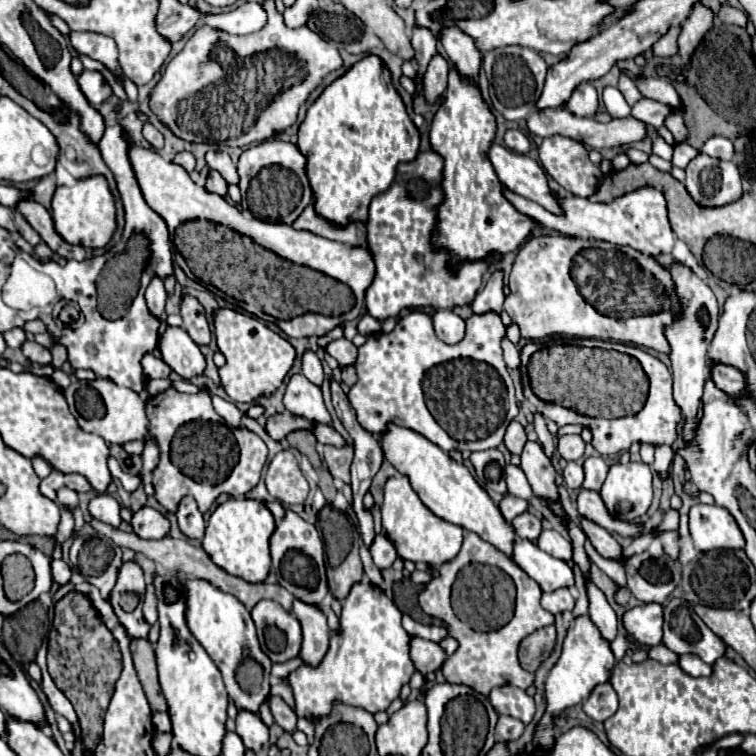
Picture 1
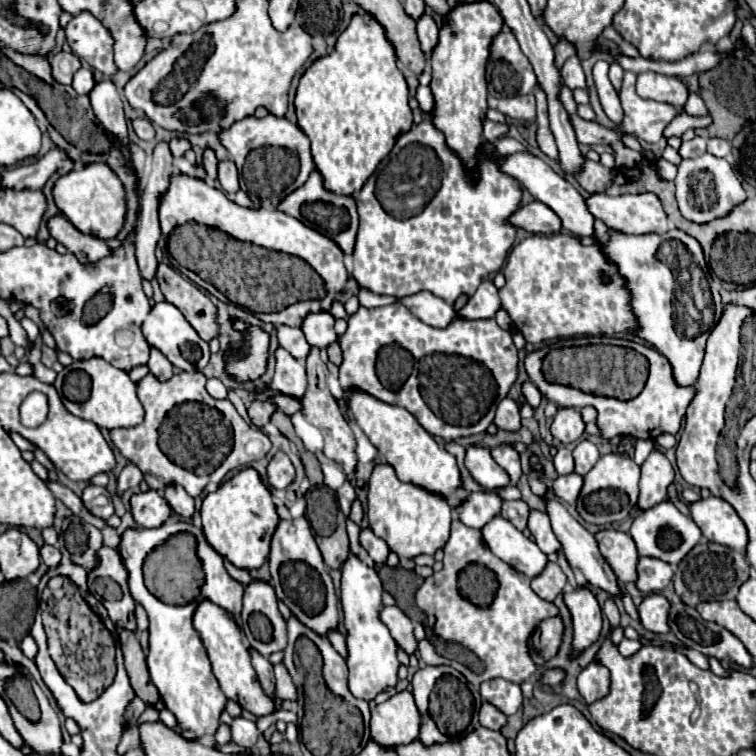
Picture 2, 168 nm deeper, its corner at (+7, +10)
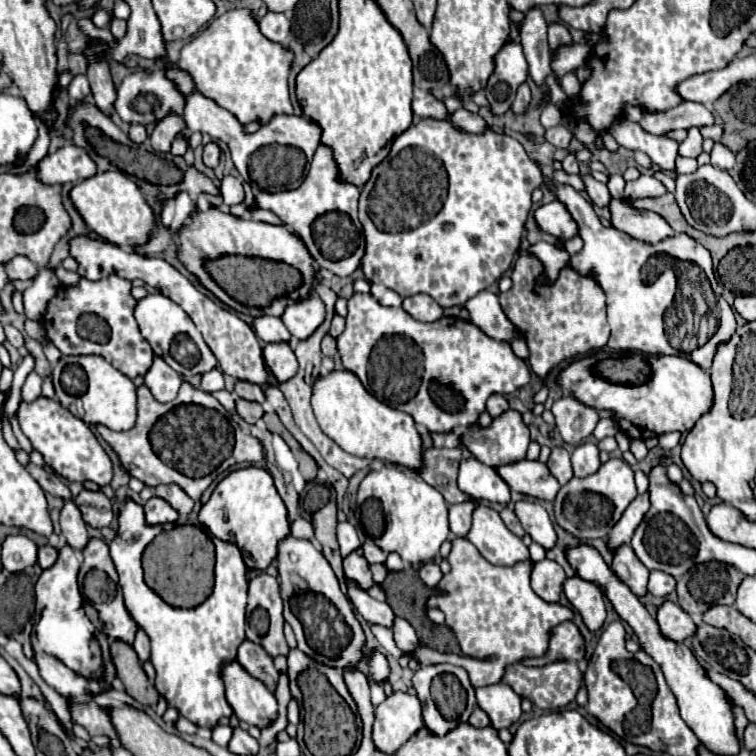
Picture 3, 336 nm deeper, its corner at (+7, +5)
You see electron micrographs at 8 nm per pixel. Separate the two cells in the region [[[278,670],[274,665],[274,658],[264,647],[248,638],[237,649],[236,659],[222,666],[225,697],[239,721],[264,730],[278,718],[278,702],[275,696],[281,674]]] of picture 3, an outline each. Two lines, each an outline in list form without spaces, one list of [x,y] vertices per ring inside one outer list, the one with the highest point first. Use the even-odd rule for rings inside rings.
[[[245,638],[237,649],[235,661],[238,661],[252,677],[262,681],[268,691],[275,694],[281,673],[274,665],[274,658],[267,653],[264,647]]]
[[[238,661],[222,666],[225,697],[239,721],[264,730],[278,718],[278,702],[262,681],[247,673]]]

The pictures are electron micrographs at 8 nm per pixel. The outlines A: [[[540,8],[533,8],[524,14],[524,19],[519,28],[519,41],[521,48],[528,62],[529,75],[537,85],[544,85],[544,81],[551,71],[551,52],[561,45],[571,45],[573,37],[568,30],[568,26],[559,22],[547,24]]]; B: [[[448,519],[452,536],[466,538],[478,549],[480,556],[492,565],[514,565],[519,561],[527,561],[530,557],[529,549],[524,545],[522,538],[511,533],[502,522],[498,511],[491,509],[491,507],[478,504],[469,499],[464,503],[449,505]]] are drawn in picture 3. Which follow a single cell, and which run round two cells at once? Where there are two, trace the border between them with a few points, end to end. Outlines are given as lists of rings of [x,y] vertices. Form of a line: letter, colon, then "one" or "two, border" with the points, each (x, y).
A: two, border (548, 24), (546, 27), (546, 37), (548, 45), (552, 50)
B: two, border (475, 502), (471, 510), (470, 526), (462, 535)

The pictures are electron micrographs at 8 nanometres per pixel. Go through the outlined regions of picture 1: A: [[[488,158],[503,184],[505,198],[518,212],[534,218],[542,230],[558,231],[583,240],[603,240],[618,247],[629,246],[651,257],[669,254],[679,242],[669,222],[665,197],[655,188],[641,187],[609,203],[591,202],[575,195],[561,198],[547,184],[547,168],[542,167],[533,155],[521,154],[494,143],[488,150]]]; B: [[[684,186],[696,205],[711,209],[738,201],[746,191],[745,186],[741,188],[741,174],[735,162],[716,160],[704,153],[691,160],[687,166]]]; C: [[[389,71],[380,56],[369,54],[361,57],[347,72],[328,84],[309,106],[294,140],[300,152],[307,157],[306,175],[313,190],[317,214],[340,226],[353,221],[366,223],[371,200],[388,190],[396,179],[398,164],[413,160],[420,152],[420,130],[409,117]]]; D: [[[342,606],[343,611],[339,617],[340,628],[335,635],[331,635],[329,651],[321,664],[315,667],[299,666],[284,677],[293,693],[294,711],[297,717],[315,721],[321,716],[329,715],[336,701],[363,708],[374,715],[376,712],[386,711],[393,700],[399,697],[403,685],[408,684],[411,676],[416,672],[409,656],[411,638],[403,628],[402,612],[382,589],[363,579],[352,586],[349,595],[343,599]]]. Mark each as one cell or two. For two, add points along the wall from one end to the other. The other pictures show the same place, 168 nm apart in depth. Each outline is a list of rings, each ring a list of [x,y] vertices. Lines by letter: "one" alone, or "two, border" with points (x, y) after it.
A: two, border (504, 189), (506, 188), (536, 201), (545, 209), (558, 214), (563, 213), (556, 195)
B: one
C: one
D: one

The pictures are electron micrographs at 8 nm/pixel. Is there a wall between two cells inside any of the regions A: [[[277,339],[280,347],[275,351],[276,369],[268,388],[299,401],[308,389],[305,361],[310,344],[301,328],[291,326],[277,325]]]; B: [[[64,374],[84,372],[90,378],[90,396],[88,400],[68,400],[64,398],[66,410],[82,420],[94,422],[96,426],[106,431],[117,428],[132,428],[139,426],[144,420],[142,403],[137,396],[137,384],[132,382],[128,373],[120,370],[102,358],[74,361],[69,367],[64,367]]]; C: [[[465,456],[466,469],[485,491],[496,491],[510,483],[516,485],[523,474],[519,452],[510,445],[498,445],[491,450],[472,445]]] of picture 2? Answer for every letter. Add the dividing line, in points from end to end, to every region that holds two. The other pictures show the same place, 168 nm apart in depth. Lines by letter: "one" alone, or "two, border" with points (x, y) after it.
A: two, border (280, 347), (283, 347), (291, 355), (304, 363)
B: one
C: two, border (491, 450), (491, 457), (509, 477), (511, 482)

